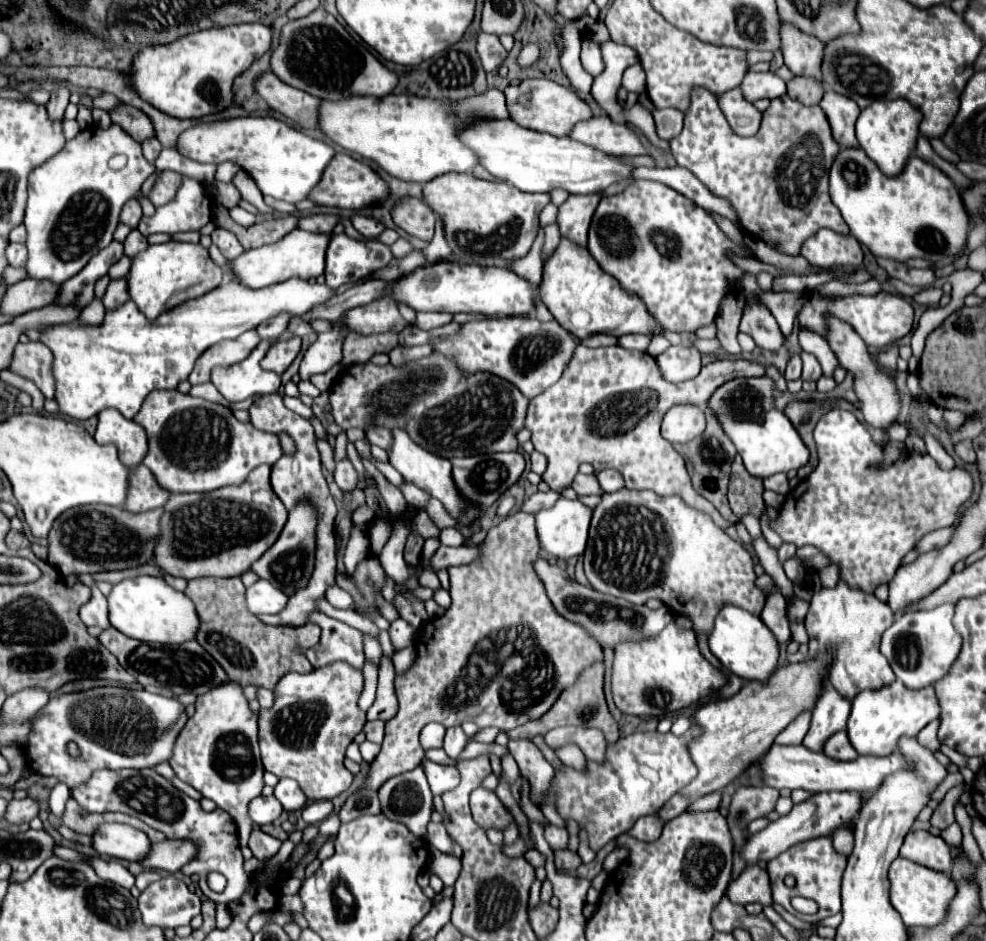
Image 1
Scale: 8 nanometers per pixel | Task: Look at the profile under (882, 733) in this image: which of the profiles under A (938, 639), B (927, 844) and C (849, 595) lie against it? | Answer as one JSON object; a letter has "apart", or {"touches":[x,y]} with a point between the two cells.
{"A":{"touches":[912,689]},"B":"apart","C":{"touches":[873,689]}}

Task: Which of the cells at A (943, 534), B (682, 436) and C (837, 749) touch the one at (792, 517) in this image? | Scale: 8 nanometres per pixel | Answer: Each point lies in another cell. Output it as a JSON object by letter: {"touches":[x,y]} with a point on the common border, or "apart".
{"A":{"touches":[932,531]},"B":"apart","C":"apart"}

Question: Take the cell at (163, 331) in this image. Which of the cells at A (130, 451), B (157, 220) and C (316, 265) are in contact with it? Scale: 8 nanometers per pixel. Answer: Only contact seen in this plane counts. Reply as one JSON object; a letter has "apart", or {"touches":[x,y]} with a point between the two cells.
{"A":{"touches":[117,411]},"B":"apart","C":{"touches":[276,283]}}

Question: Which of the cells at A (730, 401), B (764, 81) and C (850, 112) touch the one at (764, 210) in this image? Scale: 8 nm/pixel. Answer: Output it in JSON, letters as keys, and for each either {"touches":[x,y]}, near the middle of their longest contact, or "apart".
{"A":"apart","B":{"touches":[778,96]},"C":{"touches":[830,126]}}

